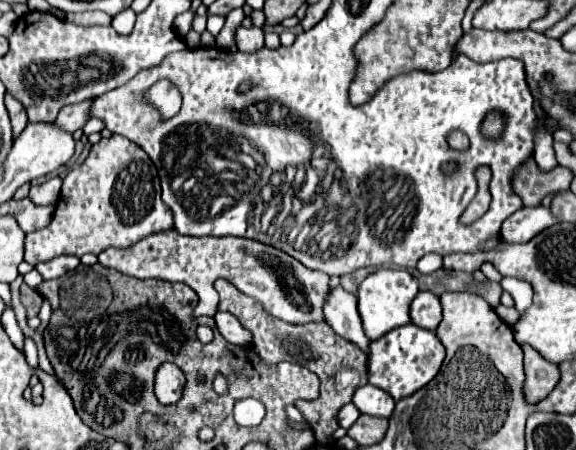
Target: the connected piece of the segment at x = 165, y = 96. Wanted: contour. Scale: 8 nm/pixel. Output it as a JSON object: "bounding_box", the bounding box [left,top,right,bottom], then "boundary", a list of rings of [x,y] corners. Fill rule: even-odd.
{"bounding_box":[145,80,181,118],"boundary":[[[159,80],[145,94],[146,99],[161,112],[163,118],[171,118],[181,108],[181,96],[177,87],[169,80]]]}

